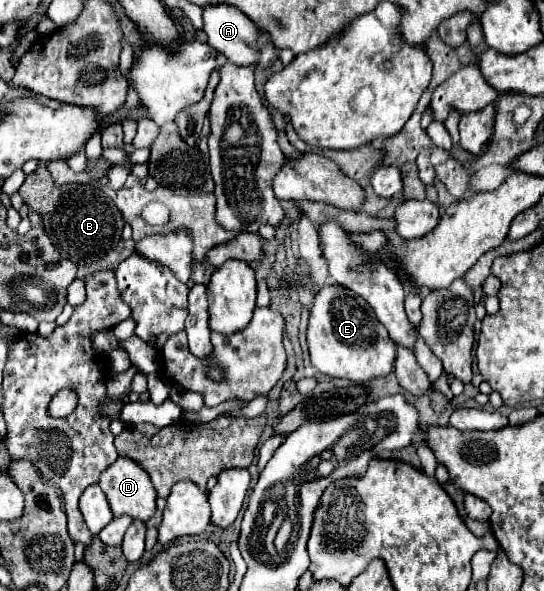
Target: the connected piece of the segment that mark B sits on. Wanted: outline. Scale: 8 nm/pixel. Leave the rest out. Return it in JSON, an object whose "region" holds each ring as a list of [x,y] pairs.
{"region":[[[42,165],[36,173],[30,173],[22,187],[20,197],[28,207],[42,215],[46,233],[54,241],[62,257],[88,267],[98,263],[110,251],[114,251],[122,239],[124,219],[118,207],[96,187],[90,185],[56,185],[50,171]]]}

